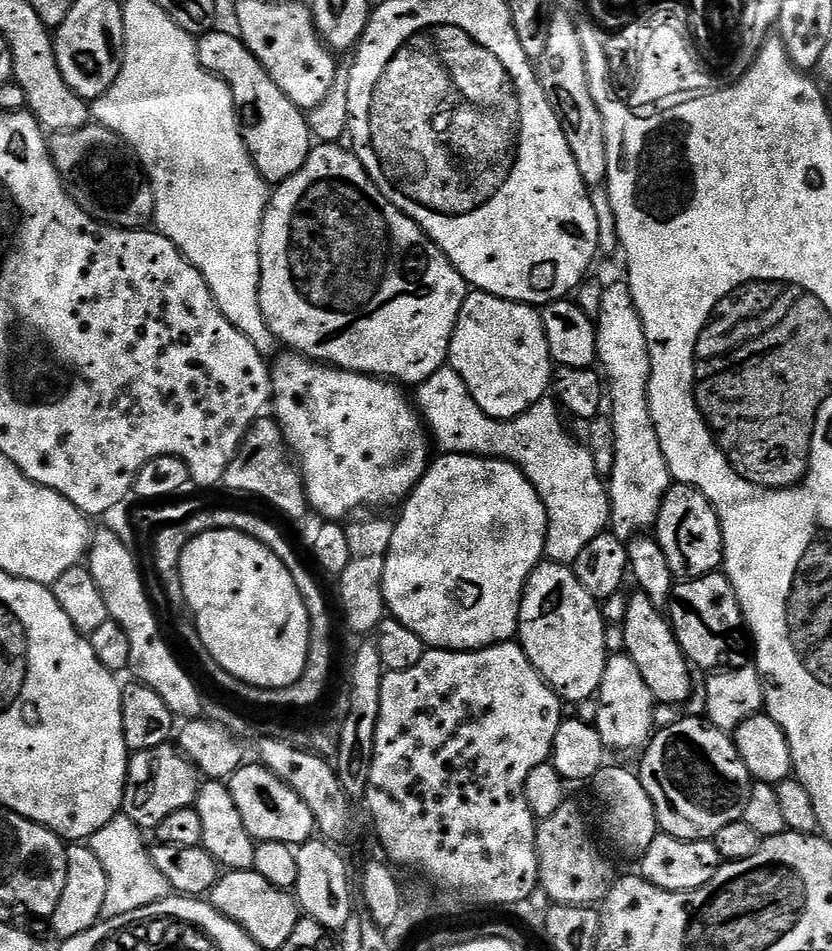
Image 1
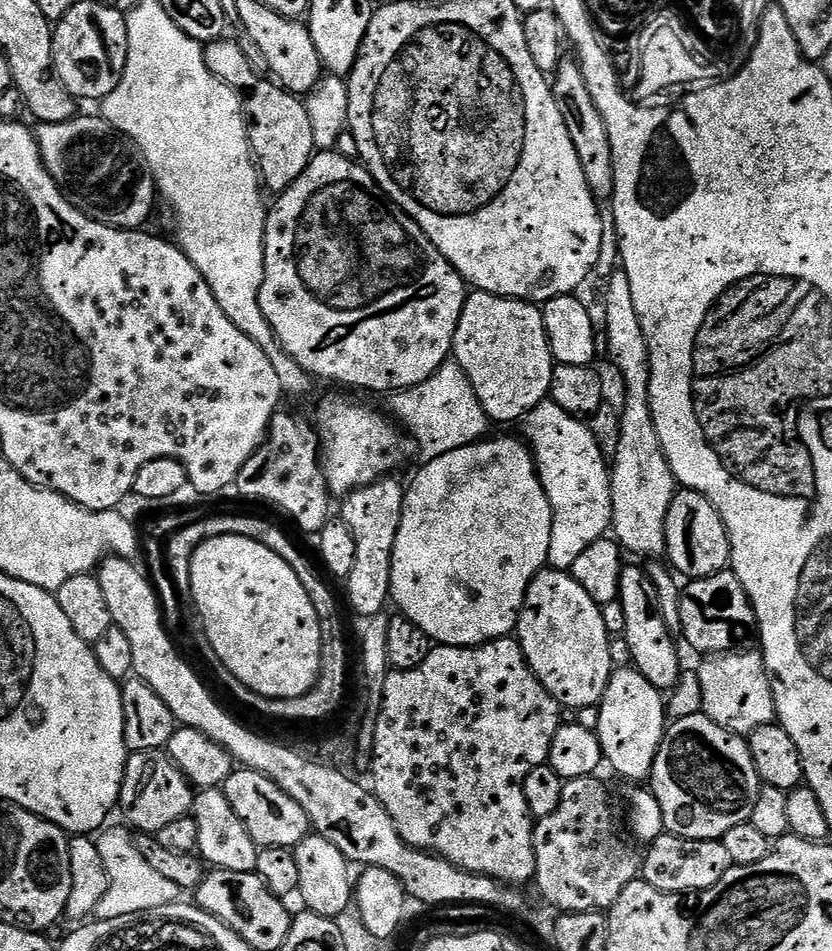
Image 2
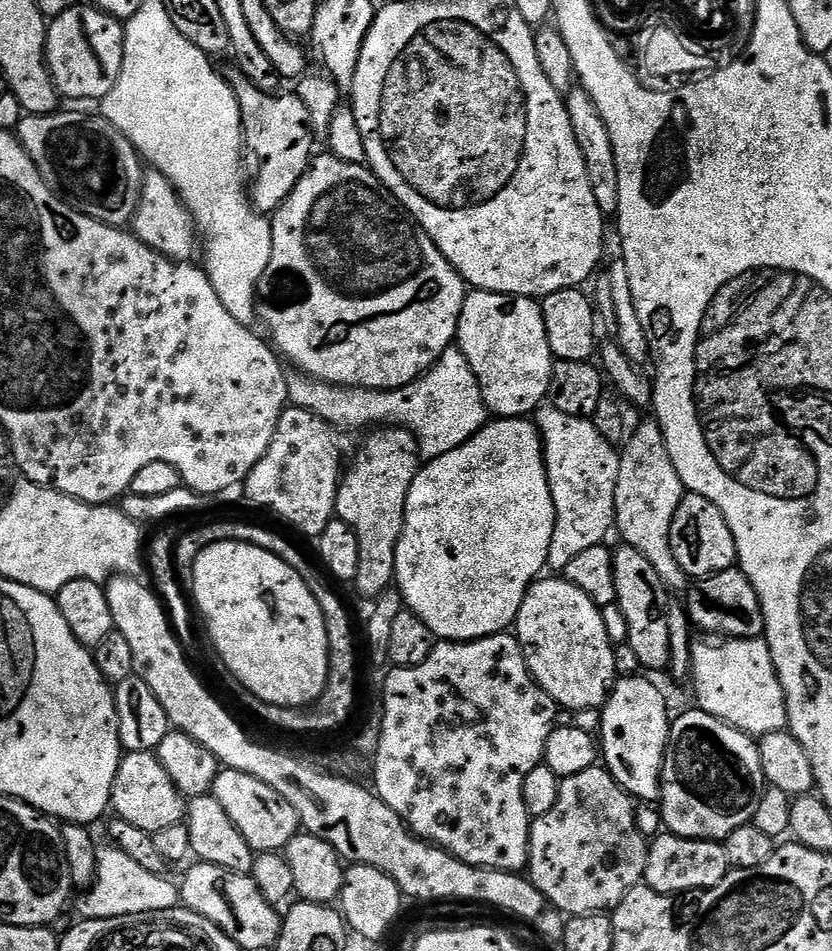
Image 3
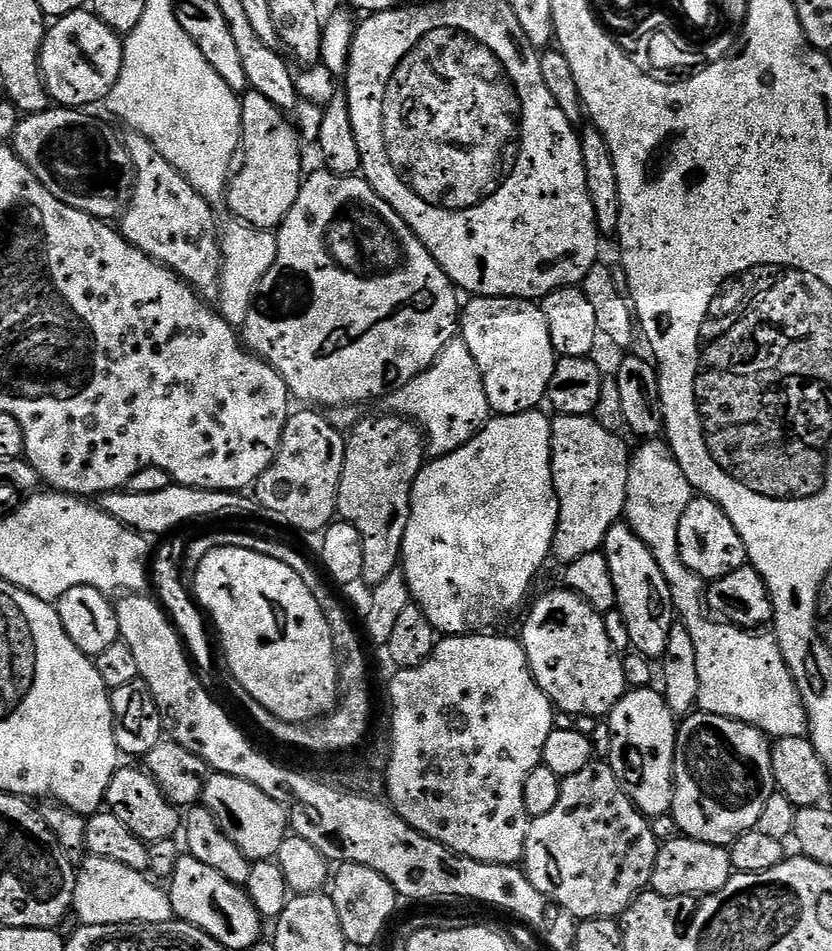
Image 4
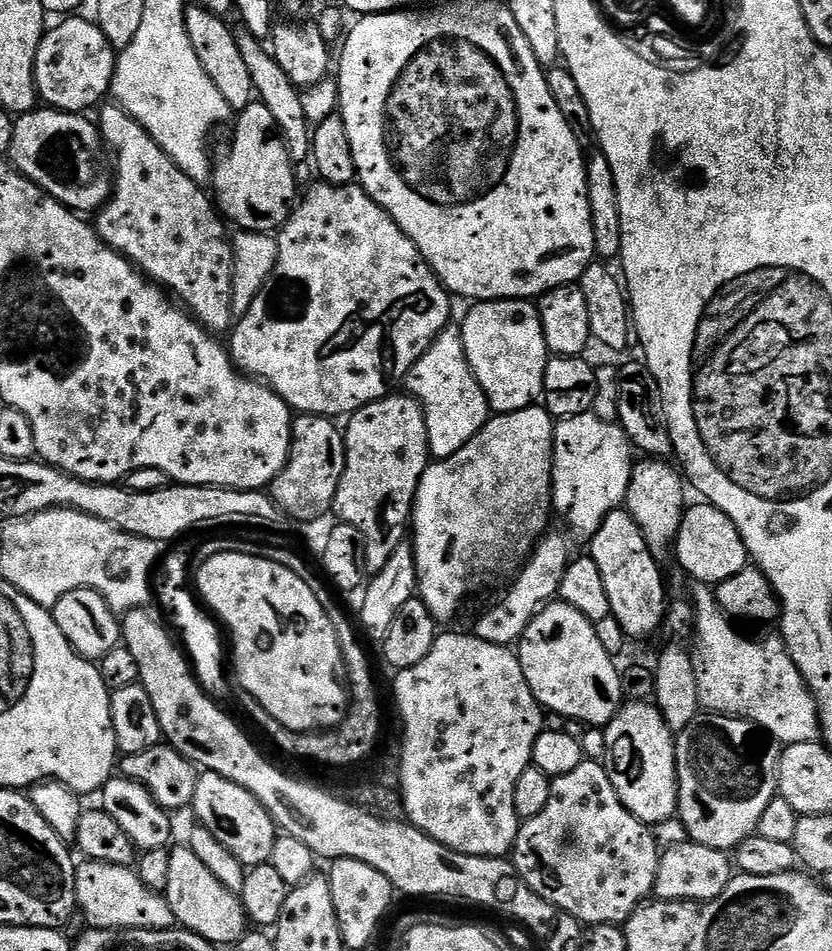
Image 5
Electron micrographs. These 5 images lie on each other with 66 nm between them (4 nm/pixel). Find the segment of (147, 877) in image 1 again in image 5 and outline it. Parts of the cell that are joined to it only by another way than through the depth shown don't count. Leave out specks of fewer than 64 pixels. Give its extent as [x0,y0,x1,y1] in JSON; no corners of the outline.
[75,861,176,932]

